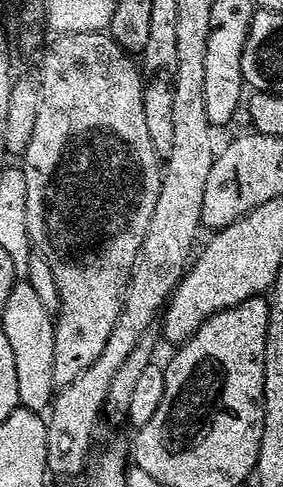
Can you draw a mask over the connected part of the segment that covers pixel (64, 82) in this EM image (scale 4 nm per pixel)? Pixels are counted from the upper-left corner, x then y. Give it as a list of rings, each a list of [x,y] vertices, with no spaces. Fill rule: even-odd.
[[[104,31],[57,34],[55,38],[52,44],[49,42],[43,48],[43,51],[45,50],[44,68],[41,69],[40,75],[38,74],[40,84],[38,117],[34,120],[34,134],[30,137],[30,145],[26,145],[22,156],[22,166],[26,177],[26,229],[34,240],[35,246],[49,263],[60,298],[60,308],[54,315],[54,371],[52,373],[52,386],[59,389],[69,387],[71,383],[78,381],[78,377],[82,377],[82,373],[86,373],[86,369],[90,369],[90,365],[98,361],[102,349],[106,349],[106,341],[110,341],[110,333],[124,306],[124,290],[128,286],[134,257],[138,257],[142,237],[146,237],[146,225],[150,223],[150,213],[154,211],[154,201],[158,201],[162,159],[157,155],[154,141],[150,141],[150,133],[146,130],[146,116],[142,114],[145,84],[142,80],[140,81],[141,72],[138,67],[136,72],[136,67],[132,64],[133,56],[122,50],[112,40],[111,35]]]

